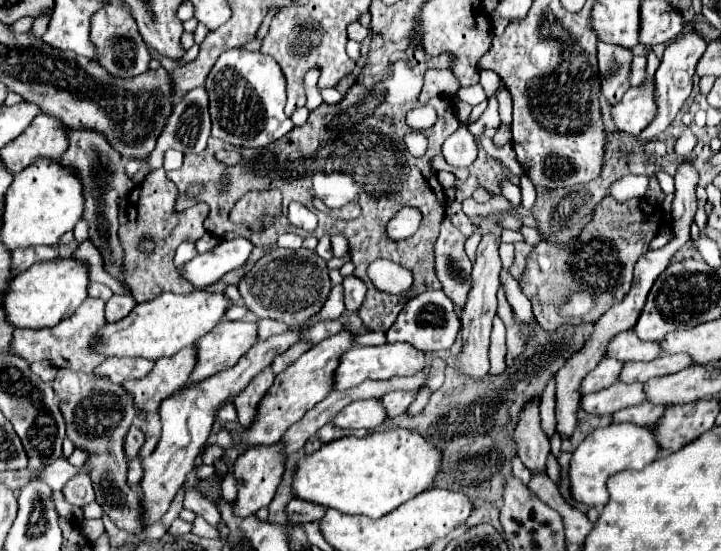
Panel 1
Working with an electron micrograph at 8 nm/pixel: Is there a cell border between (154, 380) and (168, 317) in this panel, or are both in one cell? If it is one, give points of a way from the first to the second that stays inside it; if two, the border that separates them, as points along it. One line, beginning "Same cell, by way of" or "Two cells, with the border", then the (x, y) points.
Two cells, with the border (154, 362), (162, 358), (172, 357), (177, 351), (182, 351), (189, 345), (194, 345)

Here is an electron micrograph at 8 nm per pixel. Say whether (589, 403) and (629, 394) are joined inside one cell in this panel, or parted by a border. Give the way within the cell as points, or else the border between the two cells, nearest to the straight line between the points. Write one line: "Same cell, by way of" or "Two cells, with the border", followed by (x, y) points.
Same cell, by way of (592, 402)

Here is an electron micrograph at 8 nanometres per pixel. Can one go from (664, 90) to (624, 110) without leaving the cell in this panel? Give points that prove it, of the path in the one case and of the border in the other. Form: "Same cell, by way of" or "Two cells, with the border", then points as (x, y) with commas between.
Two cells, with the border (635, 137), (643, 129), (647, 128), (647, 125), (651, 123), (657, 114), (657, 106), (654, 100), (654, 78), (658, 69), (659, 59)

